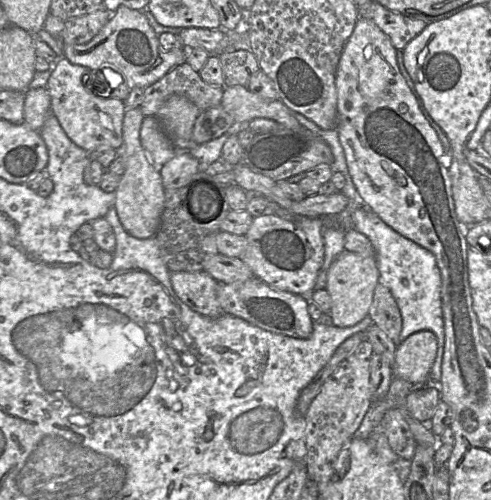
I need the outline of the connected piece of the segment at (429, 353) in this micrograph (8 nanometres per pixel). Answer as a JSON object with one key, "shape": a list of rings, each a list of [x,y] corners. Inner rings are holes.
{"shape":[[[429,330],[411,334],[396,349],[393,375],[413,385],[429,379],[430,370],[437,355],[437,338]]]}

